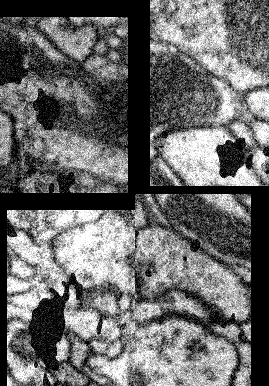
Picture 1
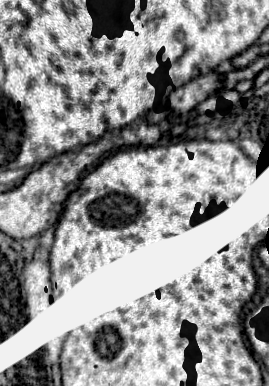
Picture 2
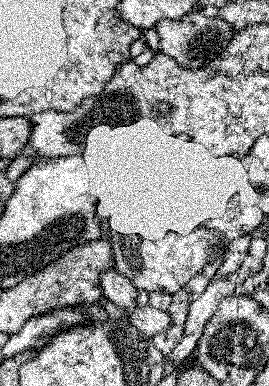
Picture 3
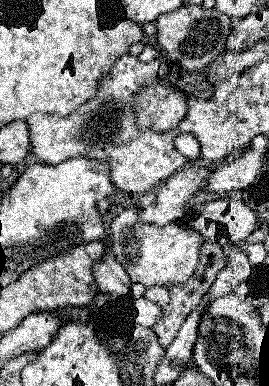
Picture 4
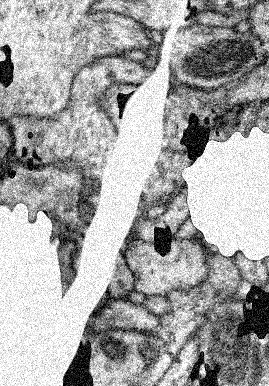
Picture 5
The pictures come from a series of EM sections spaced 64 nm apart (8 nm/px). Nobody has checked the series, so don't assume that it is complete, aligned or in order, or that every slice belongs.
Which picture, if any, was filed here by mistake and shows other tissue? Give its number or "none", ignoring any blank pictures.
2

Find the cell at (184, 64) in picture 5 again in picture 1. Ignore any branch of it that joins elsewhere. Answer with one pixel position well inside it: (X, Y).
(75, 44)

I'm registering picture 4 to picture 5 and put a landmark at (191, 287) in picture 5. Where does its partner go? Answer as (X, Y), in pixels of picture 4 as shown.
(182, 274)

